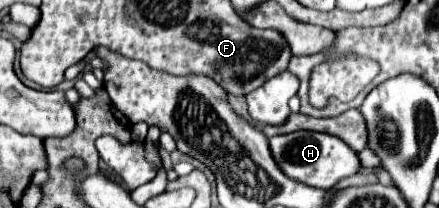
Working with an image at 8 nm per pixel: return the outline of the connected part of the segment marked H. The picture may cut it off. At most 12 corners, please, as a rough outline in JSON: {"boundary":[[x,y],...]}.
{"boundary":[[295,131],[269,139],[293,181],[331,189],[361,167],[339,137]]}

